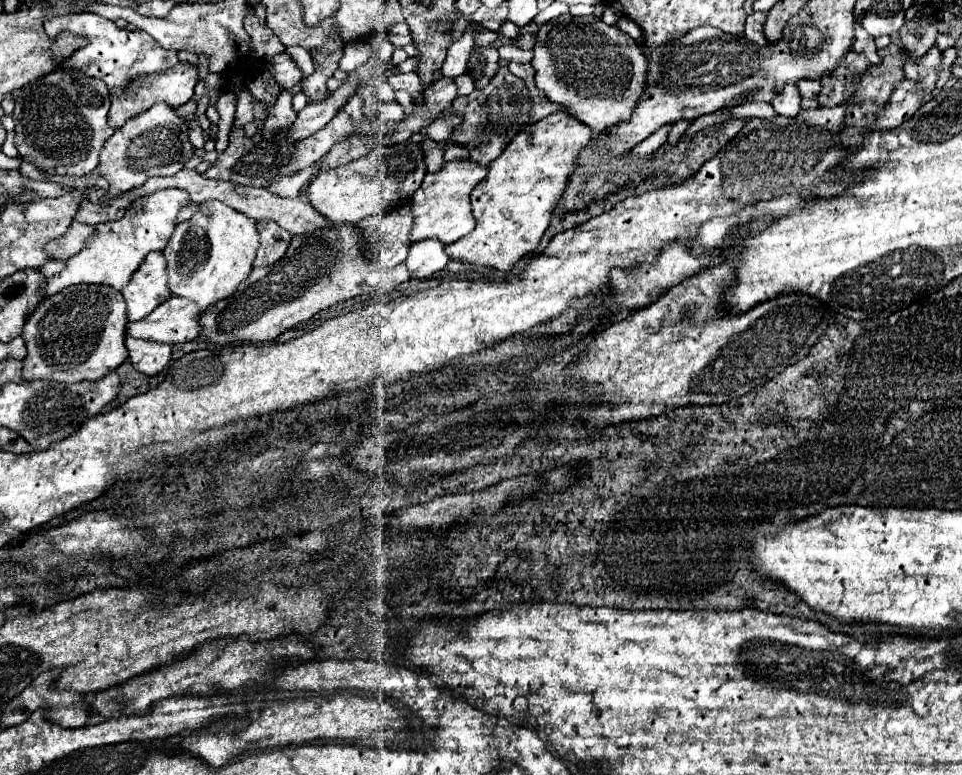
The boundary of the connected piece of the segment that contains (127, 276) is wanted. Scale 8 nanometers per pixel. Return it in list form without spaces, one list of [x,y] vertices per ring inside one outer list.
[[[164,189],[148,197],[140,197],[138,201],[132,203],[132,207],[126,209],[124,219],[102,223],[96,227],[98,235],[88,243],[88,247],[84,247],[80,253],[70,257],[62,273],[46,279],[42,297],[48,297],[68,285],[78,285],[78,283],[104,283],[122,291],[130,283],[136,269],[142,265],[144,257],[150,251],[162,251],[166,247],[168,239],[174,233],[176,217],[180,209],[186,207],[188,203],[190,195],[184,189]]]

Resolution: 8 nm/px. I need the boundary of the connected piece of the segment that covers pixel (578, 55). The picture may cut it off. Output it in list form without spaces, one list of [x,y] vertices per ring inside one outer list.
[[[562,15],[544,23],[536,33],[532,65],[536,69],[536,87],[542,89],[550,101],[562,105],[570,115],[586,123],[596,135],[628,121],[646,93],[646,55],[632,37],[622,33],[618,27],[606,25],[602,19]]]

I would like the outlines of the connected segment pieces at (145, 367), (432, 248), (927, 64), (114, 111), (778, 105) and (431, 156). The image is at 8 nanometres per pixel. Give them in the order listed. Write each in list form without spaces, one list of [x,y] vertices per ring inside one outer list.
[[[130,335],[126,337],[126,349],[130,353],[130,361],[134,369],[144,375],[160,373],[172,359],[170,345],[146,341],[146,339],[134,339]]]
[[[436,237],[412,243],[408,257],[406,257],[410,277],[426,279],[426,277],[432,277],[434,273],[442,271],[446,267],[446,263],[450,261],[450,257],[446,255],[444,249],[446,249],[446,245],[442,245],[442,241],[438,241]]]
[[[936,45],[926,53],[926,57],[918,57],[916,61],[910,59],[904,65],[906,77],[912,81],[922,81],[924,89],[928,91],[930,91],[930,85],[936,85],[940,69],[942,69],[942,51]]]
[[[178,61],[172,69],[164,71],[164,73],[152,73],[152,75],[142,75],[136,77],[128,87],[124,89],[110,89],[110,99],[112,99],[112,107],[108,113],[108,123],[118,129],[124,125],[124,121],[144,113],[146,109],[150,109],[152,105],[164,101],[170,107],[180,107],[184,103],[188,103],[194,95],[194,87],[198,83],[198,65],[192,63],[182,63]]]
[[[794,83],[786,85],[784,91],[774,99],[772,107],[774,107],[774,111],[778,115],[786,115],[786,117],[798,115],[798,111],[800,111],[800,91],[798,91],[798,85],[794,85]]]
[[[426,139],[420,143],[420,149],[424,153],[424,161],[426,161],[426,173],[436,173],[438,169],[442,169],[444,165],[444,145],[436,143],[432,139]]]

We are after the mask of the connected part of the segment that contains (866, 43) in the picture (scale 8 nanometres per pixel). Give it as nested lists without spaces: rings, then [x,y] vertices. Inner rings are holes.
[[[858,23],[854,25],[854,29],[856,29],[856,37],[854,37],[852,49],[854,49],[856,53],[862,53],[872,65],[878,65],[880,57],[878,57],[878,53],[876,53],[874,37],[870,37],[870,35],[866,33],[866,29],[862,29],[862,25],[858,25]]]

